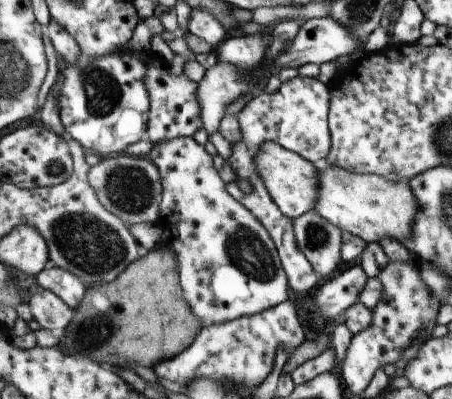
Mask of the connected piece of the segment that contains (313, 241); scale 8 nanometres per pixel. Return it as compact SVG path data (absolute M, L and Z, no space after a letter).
M307 211L292 221L293 232L299 250L311 263L320 281L336 270L342 245L341 229L328 223L315 211Z

